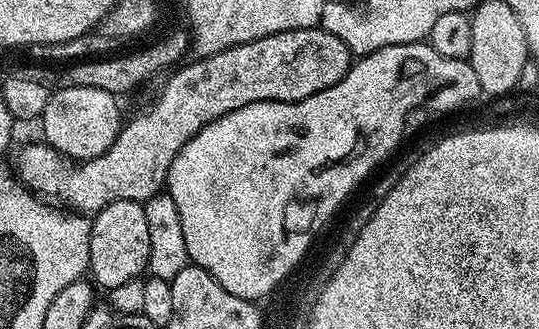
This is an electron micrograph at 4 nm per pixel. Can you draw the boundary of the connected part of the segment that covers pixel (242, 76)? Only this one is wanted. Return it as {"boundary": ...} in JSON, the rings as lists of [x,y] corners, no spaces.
{"boundary":[[[321,26],[268,34],[259,40],[237,44],[211,56],[194,58],[191,64],[183,63],[177,70],[169,73],[170,81],[163,86],[162,93],[154,100],[154,105],[131,120],[129,117],[119,130],[116,142],[104,155],[73,164],[45,142],[26,144],[18,152],[17,179],[43,201],[57,202],[78,214],[93,214],[104,210],[104,206],[121,200],[151,200],[165,189],[166,175],[172,166],[172,158],[176,158],[176,154],[201,128],[252,102],[292,102],[303,100],[312,94],[320,94],[320,90],[336,86],[336,82],[340,82],[340,78],[344,78],[344,74],[350,69],[351,63],[352,53],[348,46],[344,46],[344,42],[336,38],[336,34],[324,31]]]}

